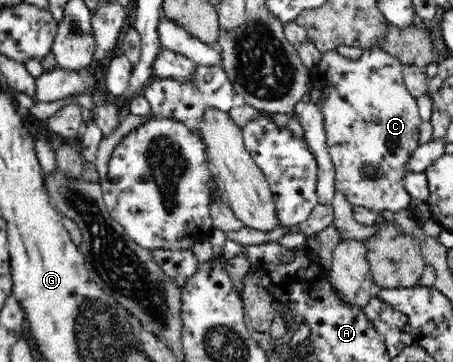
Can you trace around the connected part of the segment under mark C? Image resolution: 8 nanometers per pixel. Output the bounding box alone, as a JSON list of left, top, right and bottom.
[310,47,423,214]

